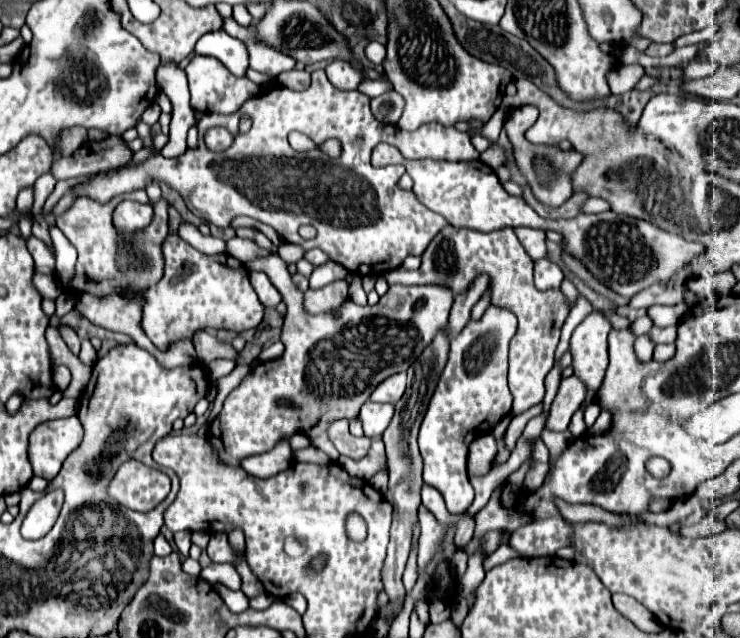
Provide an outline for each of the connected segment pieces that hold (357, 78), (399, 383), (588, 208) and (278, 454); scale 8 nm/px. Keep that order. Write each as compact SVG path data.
M334 60L325 68L329 82L341 91L356 90L358 85L365 79L361 71L357 70L349 62Z
M405 372L393 374L391 378L387 378L385 382L381 382L377 386L377 390L373 392L373 402L389 402L389 404L395 404L403 396L405 386L407 386Z
M593 198L593 200L583 204L583 212L589 212L589 214L599 214L599 212L605 212L605 210L609 210L609 204L603 202L601 198Z
M287 440L277 444L277 448L273 448L271 452L265 452L261 456L251 456L241 462L241 468L259 480L271 478L287 470L289 466L291 466L291 448Z

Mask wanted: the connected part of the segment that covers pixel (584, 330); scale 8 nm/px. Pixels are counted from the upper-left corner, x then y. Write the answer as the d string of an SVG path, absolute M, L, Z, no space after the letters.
M591 312L571 336L571 354L575 374L589 386L591 398L599 390L607 370L607 336L613 330L611 320L601 312Z

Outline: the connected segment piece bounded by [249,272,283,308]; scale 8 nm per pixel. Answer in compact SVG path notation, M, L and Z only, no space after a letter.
M251 272L249 276L251 276L251 284L253 284L253 288L265 308L275 308L283 300L279 290L269 282L265 272Z

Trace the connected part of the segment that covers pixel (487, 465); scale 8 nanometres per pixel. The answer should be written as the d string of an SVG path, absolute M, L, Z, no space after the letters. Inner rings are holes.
M483 434L481 438L475 438L469 444L469 478L485 476L491 470L491 462L497 456L497 442L493 434Z

